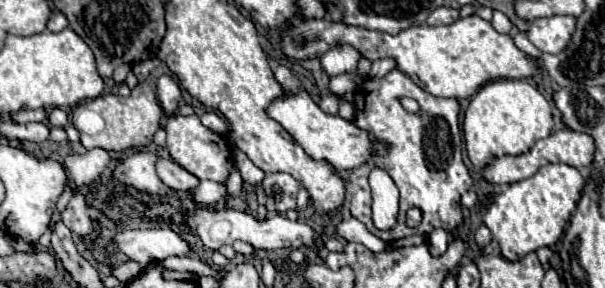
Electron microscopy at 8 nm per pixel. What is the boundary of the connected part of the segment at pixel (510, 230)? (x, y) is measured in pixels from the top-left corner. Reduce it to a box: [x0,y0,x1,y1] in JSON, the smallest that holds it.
[484,164,584,260]

